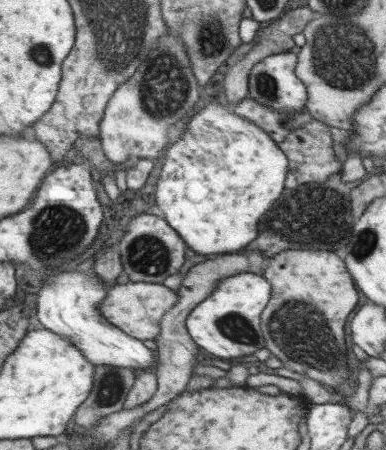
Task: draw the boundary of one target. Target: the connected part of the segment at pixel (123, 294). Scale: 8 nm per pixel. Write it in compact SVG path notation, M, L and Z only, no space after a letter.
M121 281L117 286L110 288L109 295L100 304L99 310L109 322L135 338L155 341L160 336L161 321L178 300L180 300L178 292L164 284Z

